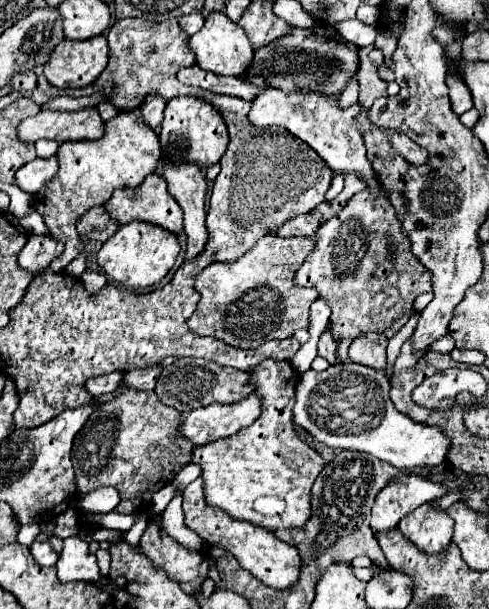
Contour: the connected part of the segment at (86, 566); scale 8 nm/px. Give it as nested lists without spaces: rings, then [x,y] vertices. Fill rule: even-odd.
[[[67,537],[63,539],[63,551],[59,553],[57,561],[57,575],[59,581],[97,581],[99,579],[99,569],[95,555],[89,552],[89,544],[79,537]]]

